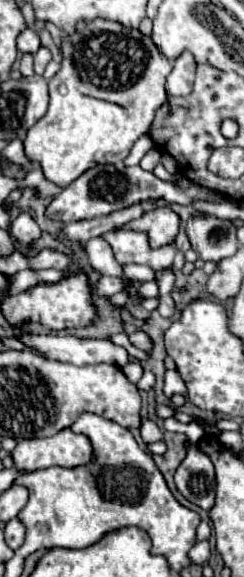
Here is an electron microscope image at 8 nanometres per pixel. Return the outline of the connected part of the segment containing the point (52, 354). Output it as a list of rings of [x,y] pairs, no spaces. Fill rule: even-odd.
[[[32,332],[20,334],[18,340],[24,346],[38,350],[42,356],[46,356],[50,360],[70,362],[76,366],[108,362],[108,364],[116,364],[122,368],[128,362],[128,352],[120,346],[114,346],[110,340],[76,338],[70,334],[64,334],[64,336],[60,336],[60,334],[32,334]]]

